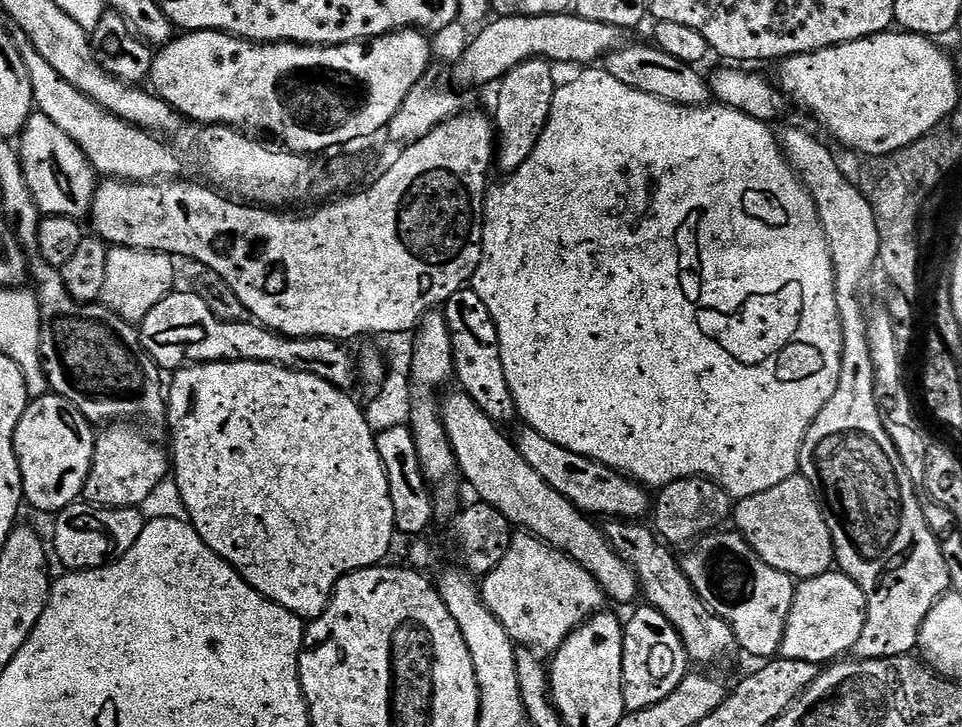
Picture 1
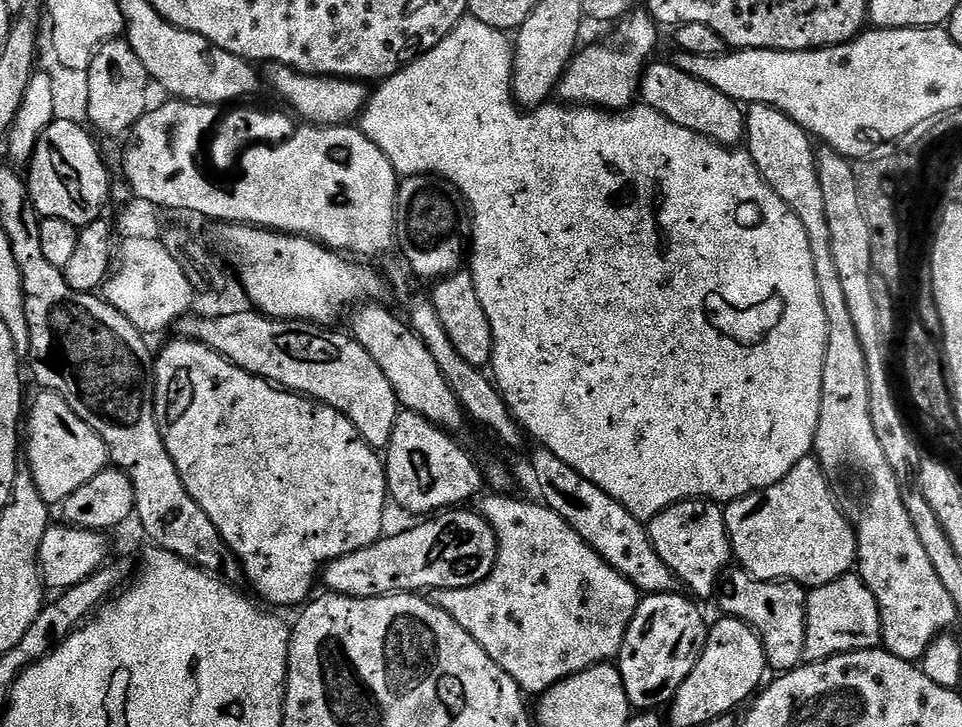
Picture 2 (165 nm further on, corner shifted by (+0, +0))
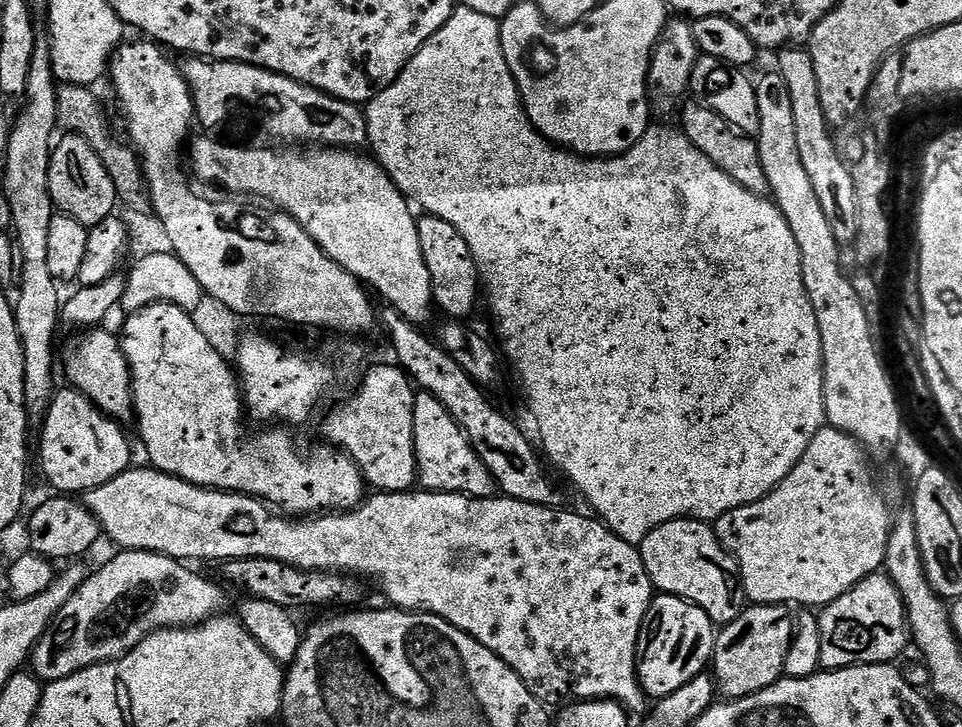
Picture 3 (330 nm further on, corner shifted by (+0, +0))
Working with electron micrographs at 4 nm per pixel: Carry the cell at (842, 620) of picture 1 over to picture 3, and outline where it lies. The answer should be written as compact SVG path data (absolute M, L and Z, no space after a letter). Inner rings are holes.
M883 571L867 576L846 590L842 598L824 605L818 619L822 634L820 667L824 670L855 664L892 664L895 656L910 644L904 603L894 582Z

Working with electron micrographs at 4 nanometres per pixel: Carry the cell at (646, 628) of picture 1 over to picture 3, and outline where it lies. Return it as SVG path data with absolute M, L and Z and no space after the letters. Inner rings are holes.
M656 594L640 627L640 643L636 646L636 679L644 687L644 695L659 698L682 690L690 678L701 675L713 659L717 625L698 606L677 596Z

